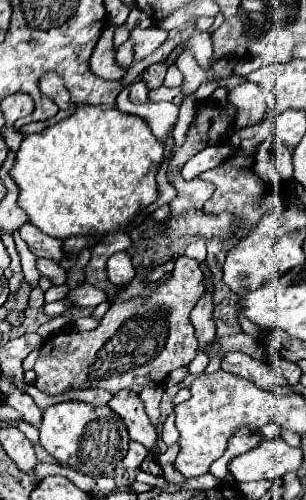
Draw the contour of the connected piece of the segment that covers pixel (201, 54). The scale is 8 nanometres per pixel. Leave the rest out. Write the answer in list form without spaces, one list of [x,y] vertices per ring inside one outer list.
[[[194,31],[194,35],[190,37],[188,41],[190,49],[194,51],[194,57],[198,61],[198,65],[202,65],[202,69],[210,69],[212,67],[212,39],[210,39],[210,33],[198,33]]]

